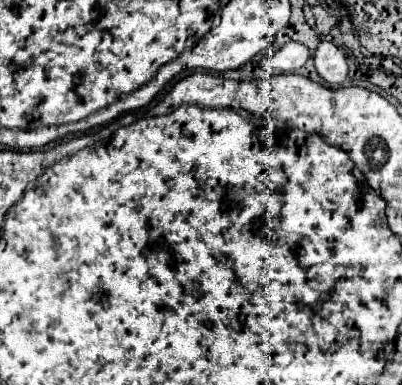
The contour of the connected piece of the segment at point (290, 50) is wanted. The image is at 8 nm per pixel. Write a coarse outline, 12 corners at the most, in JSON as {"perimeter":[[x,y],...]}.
{"perimeter":[[288,42],[262,60],[268,74],[288,74],[308,60],[308,48]]}

